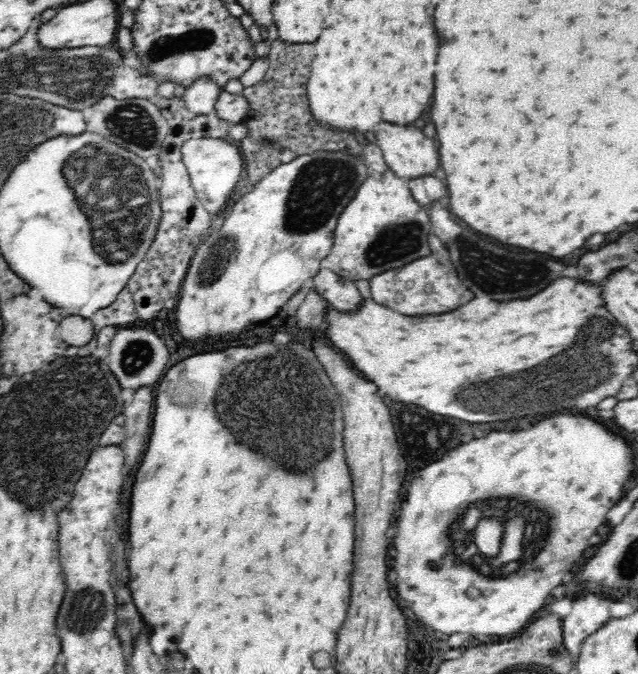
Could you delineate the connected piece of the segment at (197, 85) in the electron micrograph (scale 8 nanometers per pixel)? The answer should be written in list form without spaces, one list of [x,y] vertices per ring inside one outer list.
[[[204,74],[190,86],[186,86],[184,92],[186,107],[202,114],[212,113],[223,90],[224,86],[215,82],[211,74]]]

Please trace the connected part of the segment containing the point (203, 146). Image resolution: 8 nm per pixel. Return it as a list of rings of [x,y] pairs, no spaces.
[[[196,138],[184,143],[182,154],[190,173],[191,183],[204,209],[214,218],[223,214],[223,208],[228,198],[232,196],[236,184],[240,182],[240,176],[246,167],[239,142],[223,138]]]

